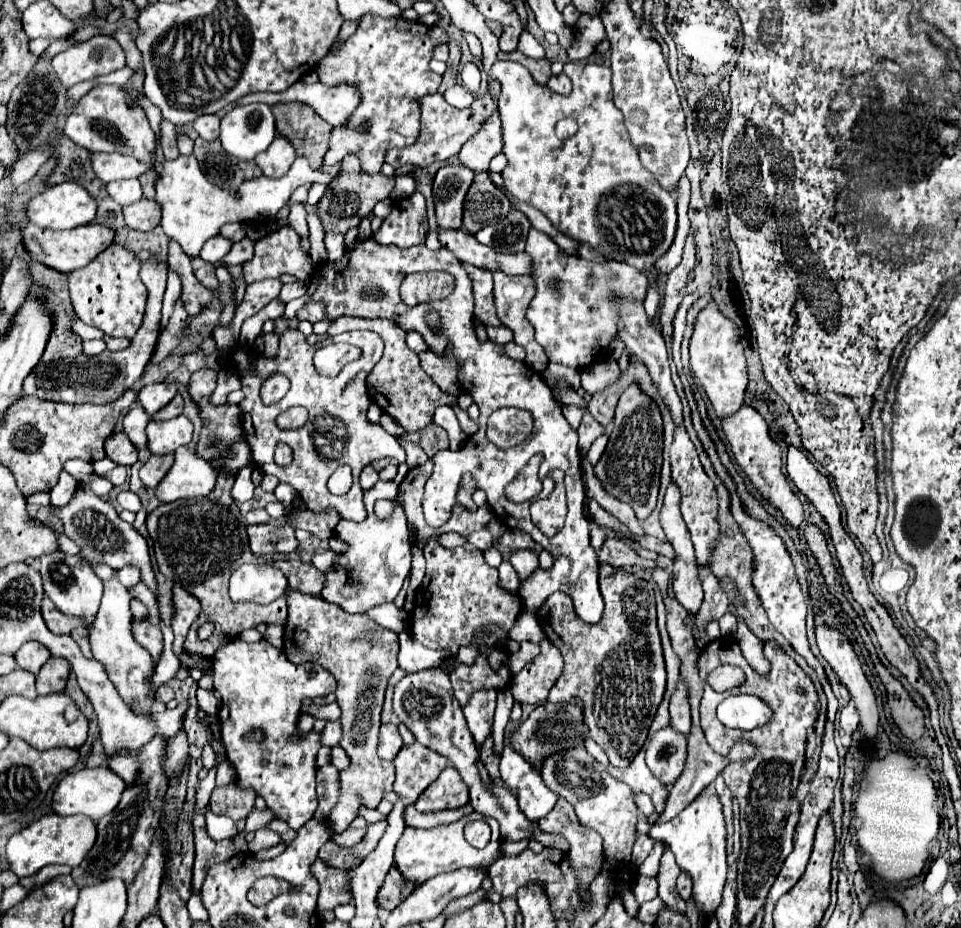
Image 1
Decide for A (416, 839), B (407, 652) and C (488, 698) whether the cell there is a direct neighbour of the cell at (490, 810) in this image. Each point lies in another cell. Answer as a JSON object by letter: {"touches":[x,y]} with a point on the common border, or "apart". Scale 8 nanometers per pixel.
{"A":{"touches":[498,824]},"B":{"touches":[423,669]},"C":{"touches":[468,727]}}

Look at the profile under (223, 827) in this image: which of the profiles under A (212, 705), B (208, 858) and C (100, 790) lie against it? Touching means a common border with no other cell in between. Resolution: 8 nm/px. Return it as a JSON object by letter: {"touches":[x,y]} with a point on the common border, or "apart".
{"A":"apart","B":{"touches":[208,833]},"C":"apart"}

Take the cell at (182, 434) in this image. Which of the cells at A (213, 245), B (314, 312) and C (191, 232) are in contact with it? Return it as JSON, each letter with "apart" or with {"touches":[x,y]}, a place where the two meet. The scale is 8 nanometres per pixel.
{"A":"apart","B":"apart","C":"apart"}

